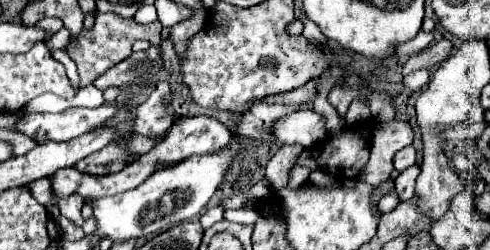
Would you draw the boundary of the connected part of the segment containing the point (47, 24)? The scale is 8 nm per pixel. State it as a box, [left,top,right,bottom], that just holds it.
[36,17,63,41]

